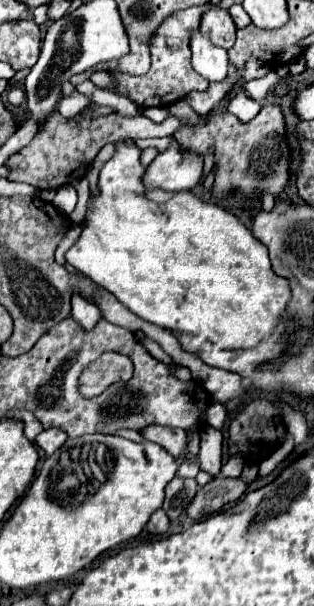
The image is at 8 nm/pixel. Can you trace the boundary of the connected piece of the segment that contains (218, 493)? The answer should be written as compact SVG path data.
M245 464L243 474L239 478L225 478L225 476L215 476L209 484L201 486L197 496L187 508L189 518L193 520L203 520L215 512L219 512L225 504L239 500L247 486L257 478L257 464Z

